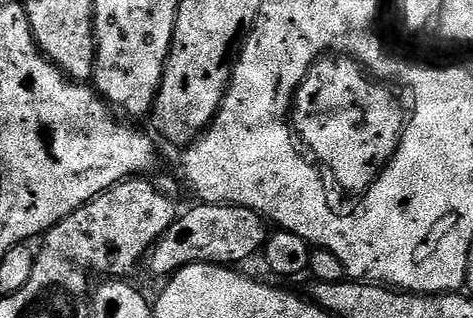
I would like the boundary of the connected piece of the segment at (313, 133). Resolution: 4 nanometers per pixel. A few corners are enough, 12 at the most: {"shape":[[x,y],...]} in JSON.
{"shape":[[350,56],[295,93],[293,130],[333,182],[363,195],[403,114]]}

